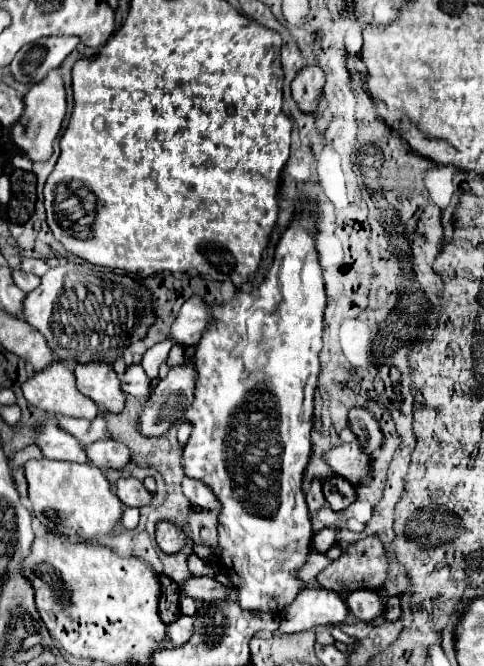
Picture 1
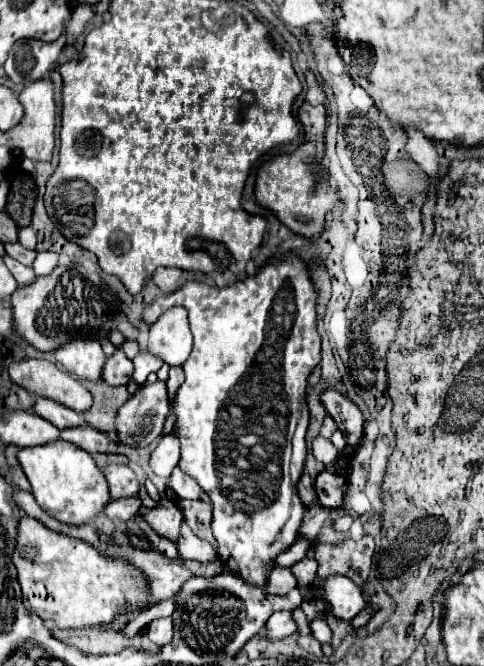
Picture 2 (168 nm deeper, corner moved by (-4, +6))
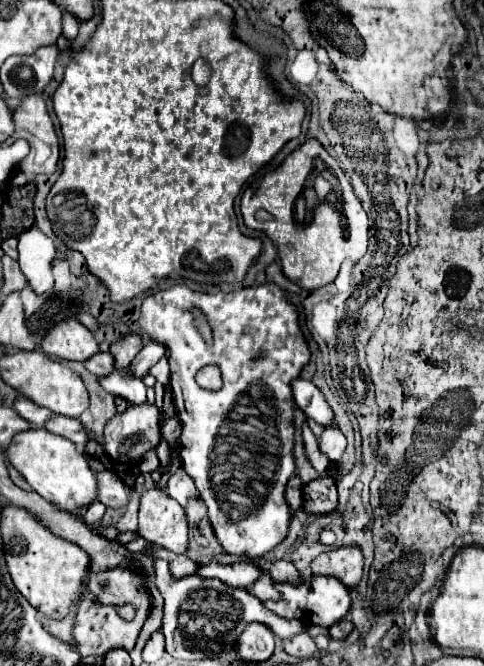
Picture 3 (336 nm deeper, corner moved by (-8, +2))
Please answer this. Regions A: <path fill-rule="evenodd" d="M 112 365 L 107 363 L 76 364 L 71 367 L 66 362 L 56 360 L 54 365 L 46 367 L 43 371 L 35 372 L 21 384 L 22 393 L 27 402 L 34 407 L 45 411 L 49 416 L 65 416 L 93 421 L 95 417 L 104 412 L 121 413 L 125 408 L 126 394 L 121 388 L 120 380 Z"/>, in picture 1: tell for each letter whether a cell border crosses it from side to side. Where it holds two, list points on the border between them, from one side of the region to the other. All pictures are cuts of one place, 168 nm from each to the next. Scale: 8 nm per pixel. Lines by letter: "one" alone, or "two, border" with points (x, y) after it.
A: two, border (73, 367), (75, 386), (95, 403), (99, 412)

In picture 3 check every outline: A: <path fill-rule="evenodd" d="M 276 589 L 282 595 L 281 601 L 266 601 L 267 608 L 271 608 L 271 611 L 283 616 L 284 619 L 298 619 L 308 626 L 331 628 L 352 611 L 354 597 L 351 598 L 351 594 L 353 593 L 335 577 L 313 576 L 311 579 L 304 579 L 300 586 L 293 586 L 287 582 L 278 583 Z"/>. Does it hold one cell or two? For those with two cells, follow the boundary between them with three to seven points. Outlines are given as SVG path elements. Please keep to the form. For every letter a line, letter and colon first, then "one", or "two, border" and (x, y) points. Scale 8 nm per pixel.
A: one

